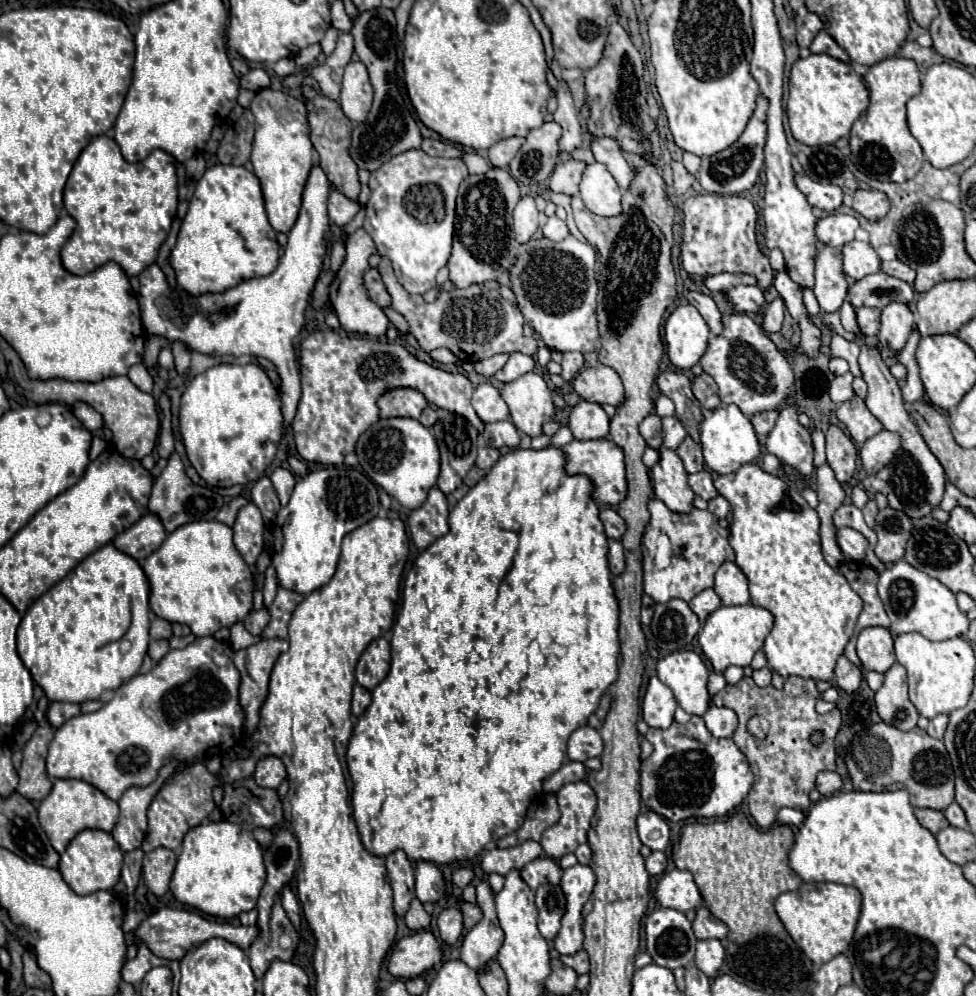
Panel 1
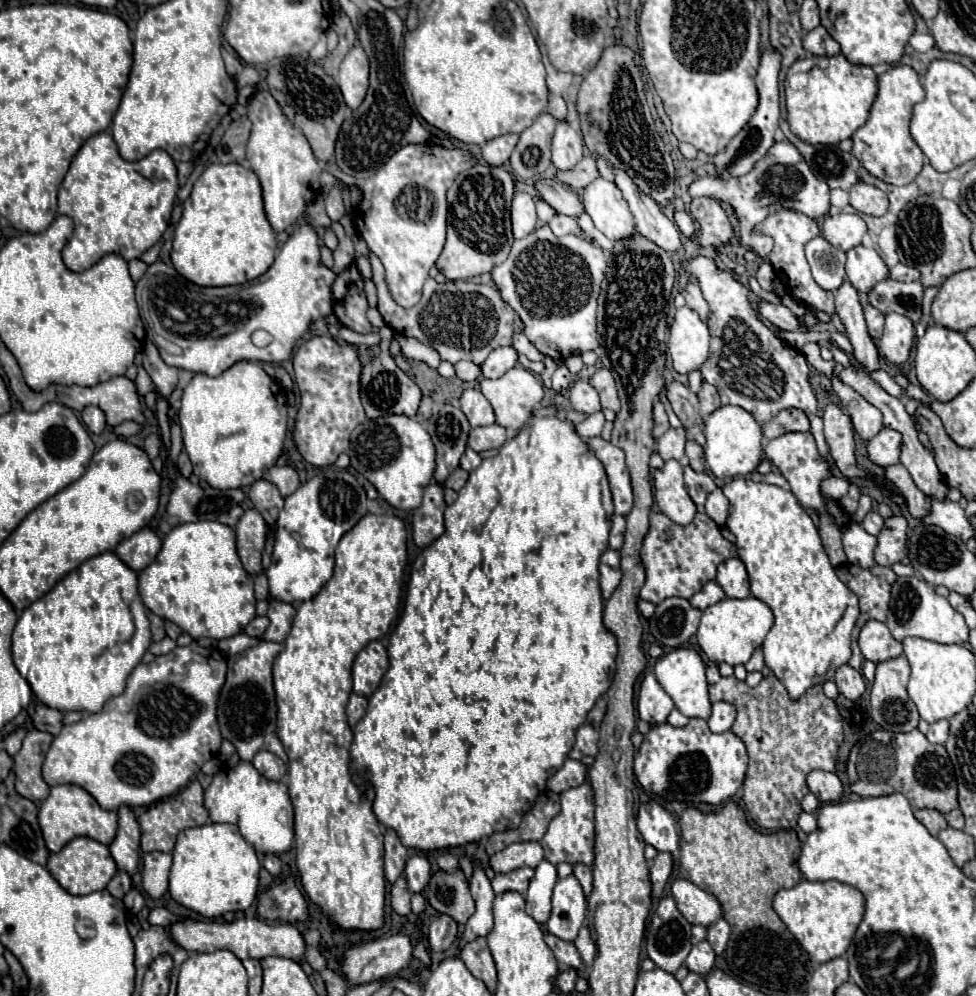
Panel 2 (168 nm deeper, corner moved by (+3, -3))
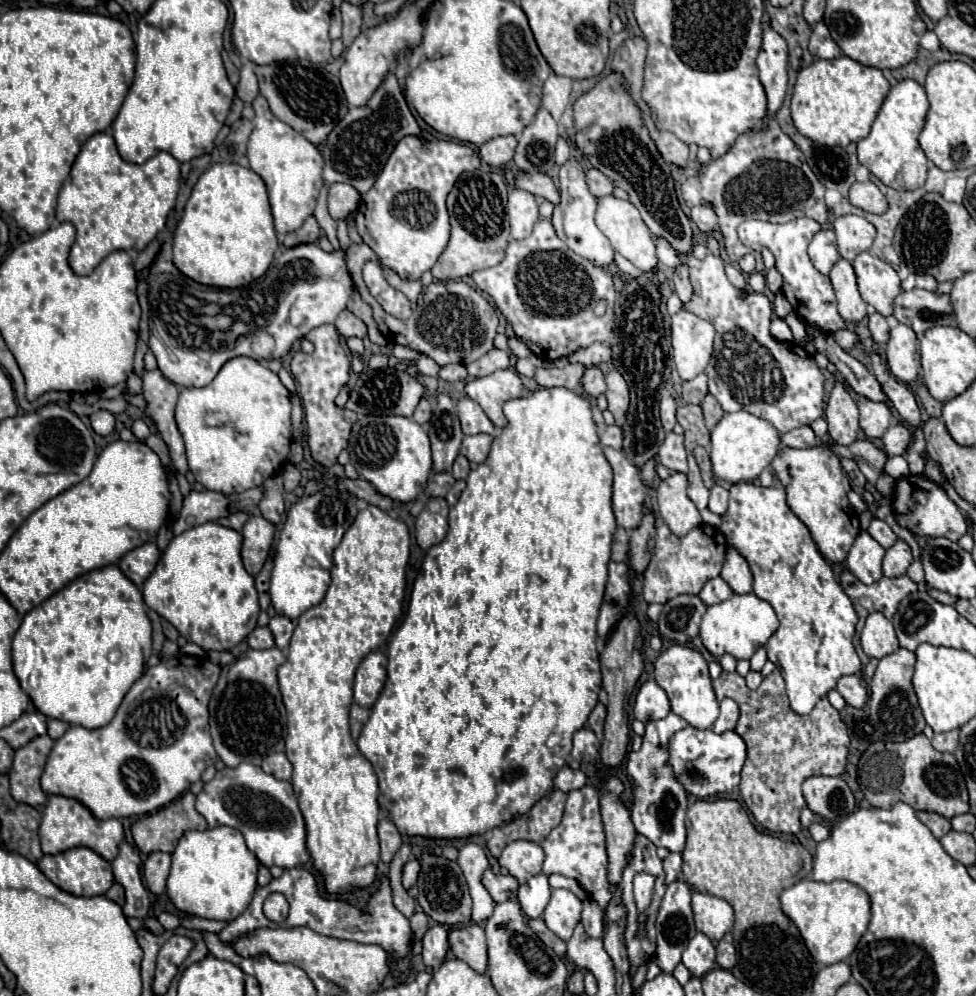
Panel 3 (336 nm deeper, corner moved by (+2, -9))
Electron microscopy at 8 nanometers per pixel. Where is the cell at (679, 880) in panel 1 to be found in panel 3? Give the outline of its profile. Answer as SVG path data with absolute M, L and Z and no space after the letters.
M692 892L692 912L696 928L710 940L720 940L734 922L732 906L726 900L710 894Z

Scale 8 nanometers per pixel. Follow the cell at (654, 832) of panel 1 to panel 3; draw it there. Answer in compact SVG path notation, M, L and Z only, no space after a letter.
M670 712L662 720L652 720L646 724L646 734L642 748L638 752L628 754L626 770L634 778L634 806L632 806L632 822L636 826L636 832L646 836L654 846L668 848L670 852L682 852L686 842L686 804L688 794L684 792L682 784L674 778L672 768L666 766L668 752L664 750L664 744L670 740L670 736L682 728L686 728L688 722Z

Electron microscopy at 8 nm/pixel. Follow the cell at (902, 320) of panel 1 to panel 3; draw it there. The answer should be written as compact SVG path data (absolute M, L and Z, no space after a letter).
M896 324L890 330L890 340L886 344L886 358L890 372L898 380L902 382L916 380L920 368L920 356L916 346L916 334L912 328L906 328L906 324Z

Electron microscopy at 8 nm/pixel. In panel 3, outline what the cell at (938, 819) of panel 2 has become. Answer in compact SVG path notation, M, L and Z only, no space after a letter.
M916 812L916 816L918 816L918 820L920 820L922 824L926 824L926 826L930 828L930 832L932 832L936 838L942 838L946 832L952 830L950 820L944 818L944 816L940 816L940 814L934 814L934 812Z

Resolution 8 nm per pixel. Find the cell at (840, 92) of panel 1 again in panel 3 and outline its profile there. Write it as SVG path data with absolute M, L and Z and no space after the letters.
M848 56L814 60L802 68L792 94L792 120L796 130L822 146L848 146L870 134L870 126L890 90L882 70L868 68Z

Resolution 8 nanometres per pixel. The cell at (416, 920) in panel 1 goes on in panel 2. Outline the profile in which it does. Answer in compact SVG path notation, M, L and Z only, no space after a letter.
M401 874L391 886L391 906L393 906L393 910L401 916L407 916L411 912L409 898L411 898L411 894L409 894L409 888L407 888L407 880L405 880L405 874Z

